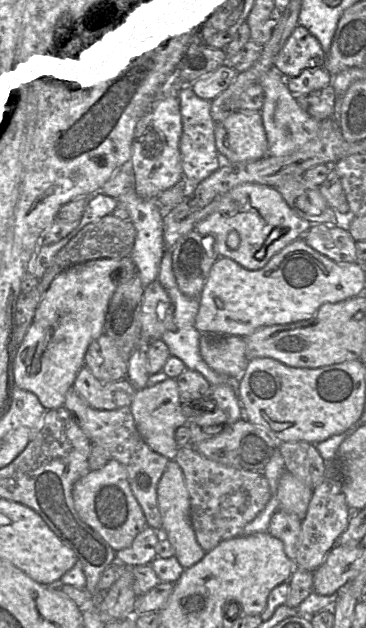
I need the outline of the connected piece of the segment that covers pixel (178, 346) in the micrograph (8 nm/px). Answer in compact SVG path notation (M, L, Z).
M165 251L164 253L157 280L168 293L175 308L173 317L173 325L175 326L175 330L167 331L161 337L161 339L168 346L170 354L179 358L185 364L187 369L200 372L207 379L210 385L229 385L237 388L238 390L239 379L215 372L203 360L200 353L201 333L195 327L195 320L200 308L200 301L199 298L184 295L178 288L172 268L172 255L168 251Z

